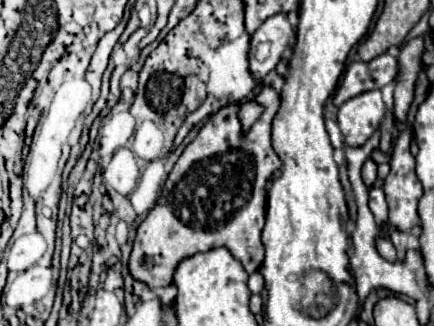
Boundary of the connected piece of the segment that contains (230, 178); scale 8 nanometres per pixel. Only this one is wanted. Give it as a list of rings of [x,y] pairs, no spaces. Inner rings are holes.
[[[264,86],[256,94],[256,102],[264,108],[260,120],[244,132],[236,104],[222,106],[200,128],[198,136],[184,148],[164,184],[158,204],[140,222],[130,256],[130,274],[160,290],[172,284],[180,260],[212,248],[228,248],[236,260],[244,264],[248,274],[256,272],[264,260],[260,234],[266,214],[266,184],[282,166],[270,142],[272,118],[278,112],[280,96],[272,86]],[[180,184],[180,202],[174,188]]]

